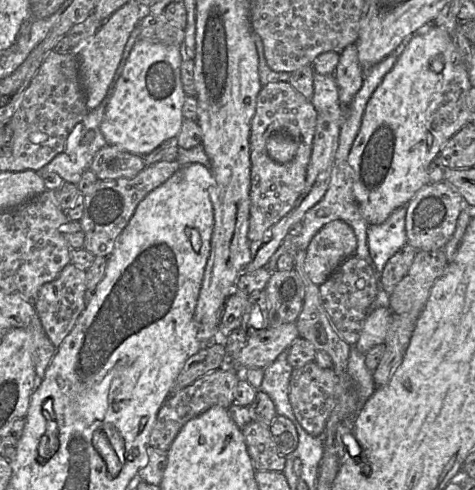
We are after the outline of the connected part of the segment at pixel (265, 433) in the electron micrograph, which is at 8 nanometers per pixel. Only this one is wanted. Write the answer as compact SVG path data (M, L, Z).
M251 421L242 428L242 434L256 471L284 470L286 457L280 453L268 426Z

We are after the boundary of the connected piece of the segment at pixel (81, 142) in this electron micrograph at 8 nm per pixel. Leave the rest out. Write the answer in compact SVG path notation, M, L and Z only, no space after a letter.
M138 24L134 28L134 30L132 31L132 33L130 34L128 38L128 41L125 45L120 63L116 69L114 78L109 86L109 89L107 91L105 98L99 104L99 106L97 106L93 110L90 110L87 113L87 115L83 118L83 120L80 121L78 124L76 124L76 126L73 128L73 130L71 131L71 133L69 134L66 140L64 151L58 154L56 157L54 157L46 166L44 166L38 172L40 176L41 176L41 173L55 172L65 182L69 182L69 183L77 185L81 179L82 174L86 170L90 169L90 166L91 166L91 163L93 161L95 154L98 151L100 151L102 148L108 145L103 134L101 133L100 125L104 117L106 106L112 96L116 83L122 74L126 61L129 57L129 54L135 42L139 39L139 35L140 35L140 25Z

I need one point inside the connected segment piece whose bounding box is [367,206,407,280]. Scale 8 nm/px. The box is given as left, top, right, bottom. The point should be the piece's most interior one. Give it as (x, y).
(384, 240)

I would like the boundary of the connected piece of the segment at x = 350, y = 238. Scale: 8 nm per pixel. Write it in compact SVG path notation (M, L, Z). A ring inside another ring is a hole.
M342 220L326 224L310 241L305 254L304 270L317 286L323 284L338 266L355 255L357 238Z

